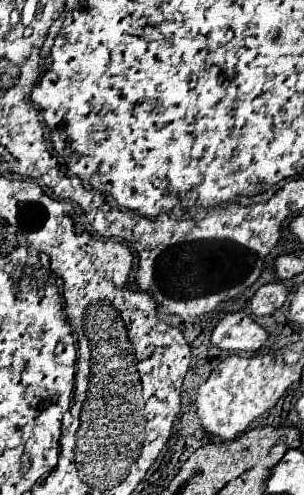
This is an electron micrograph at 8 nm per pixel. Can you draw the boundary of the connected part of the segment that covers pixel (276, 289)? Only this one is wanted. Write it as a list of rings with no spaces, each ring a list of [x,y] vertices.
[[[268,283],[268,285],[262,285],[256,295],[252,297],[250,301],[250,307],[252,307],[252,313],[254,315],[270,315],[274,311],[278,311],[286,297],[288,297],[288,287],[284,283]]]

